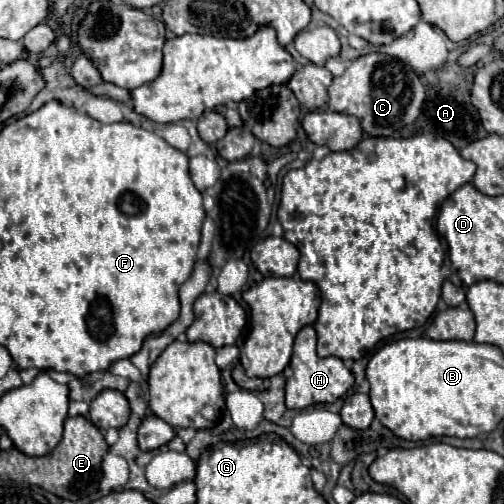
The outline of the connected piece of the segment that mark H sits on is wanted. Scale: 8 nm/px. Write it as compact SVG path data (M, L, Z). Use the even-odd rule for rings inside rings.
M304 326L294 340L294 354L290 360L292 376L286 380L286 406L294 410L304 410L314 404L332 404L354 384L352 372L344 366L340 358L318 358L316 354L316 330L314 326Z

